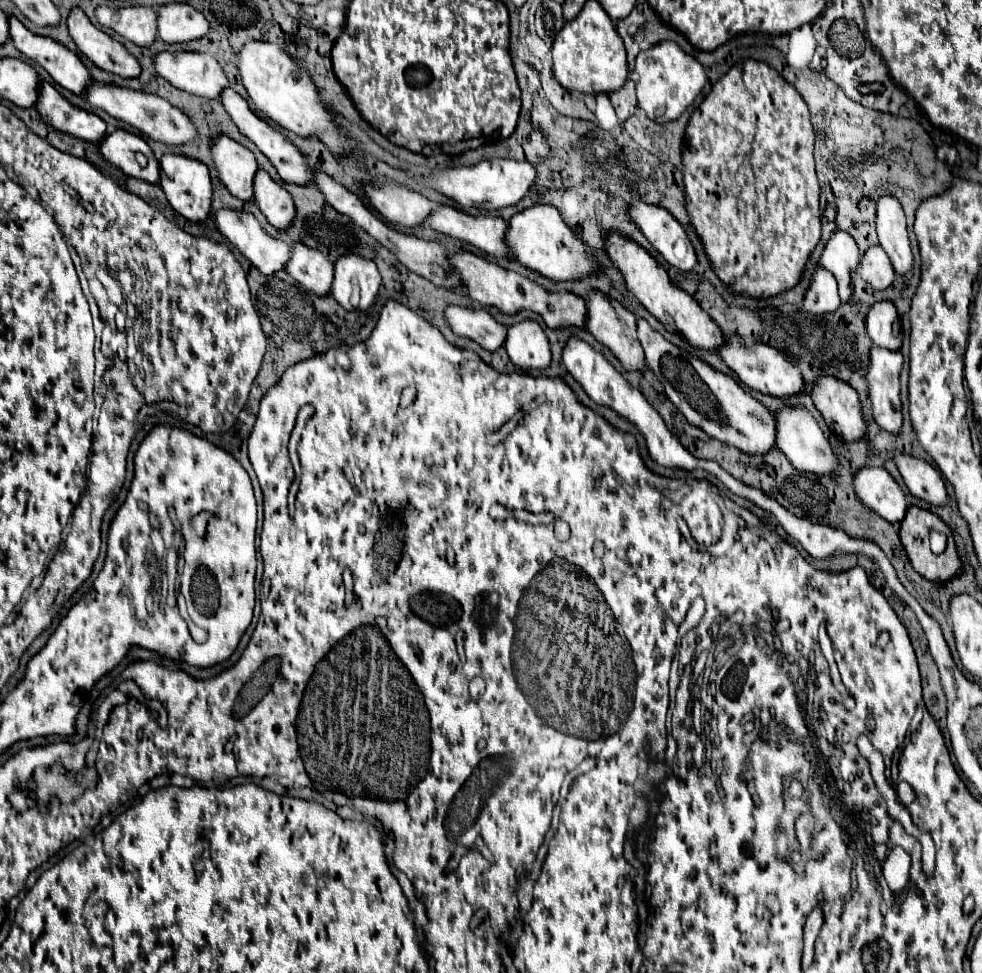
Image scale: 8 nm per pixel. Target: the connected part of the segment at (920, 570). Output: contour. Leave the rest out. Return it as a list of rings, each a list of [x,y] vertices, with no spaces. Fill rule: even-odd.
[[[911,506],[911,508],[907,510],[905,520],[899,524],[899,536],[901,536],[903,548],[905,548],[907,556],[909,556],[909,560],[911,560],[911,564],[913,564],[915,572],[917,572],[917,574],[921,574],[923,578],[927,578],[927,580],[935,582],[935,584],[945,584],[945,582],[949,582],[949,580],[957,578],[957,576],[963,572],[963,568],[961,568],[961,560],[959,560],[959,554],[957,554],[957,548],[955,548],[955,542],[953,542],[953,534],[951,534],[951,530],[949,530],[943,522],[941,522],[941,526],[937,526],[937,524],[939,524],[937,520],[939,520],[939,518],[937,518],[935,514],[931,514],[931,512],[927,512],[927,510],[921,510],[921,508],[917,508],[917,506]],[[935,526],[937,526],[939,530],[943,530],[943,532],[949,536],[949,546],[945,548],[945,552],[943,552],[943,554],[933,554],[933,552],[931,552],[931,548],[929,548],[929,530],[931,530],[931,528],[935,528]]]

